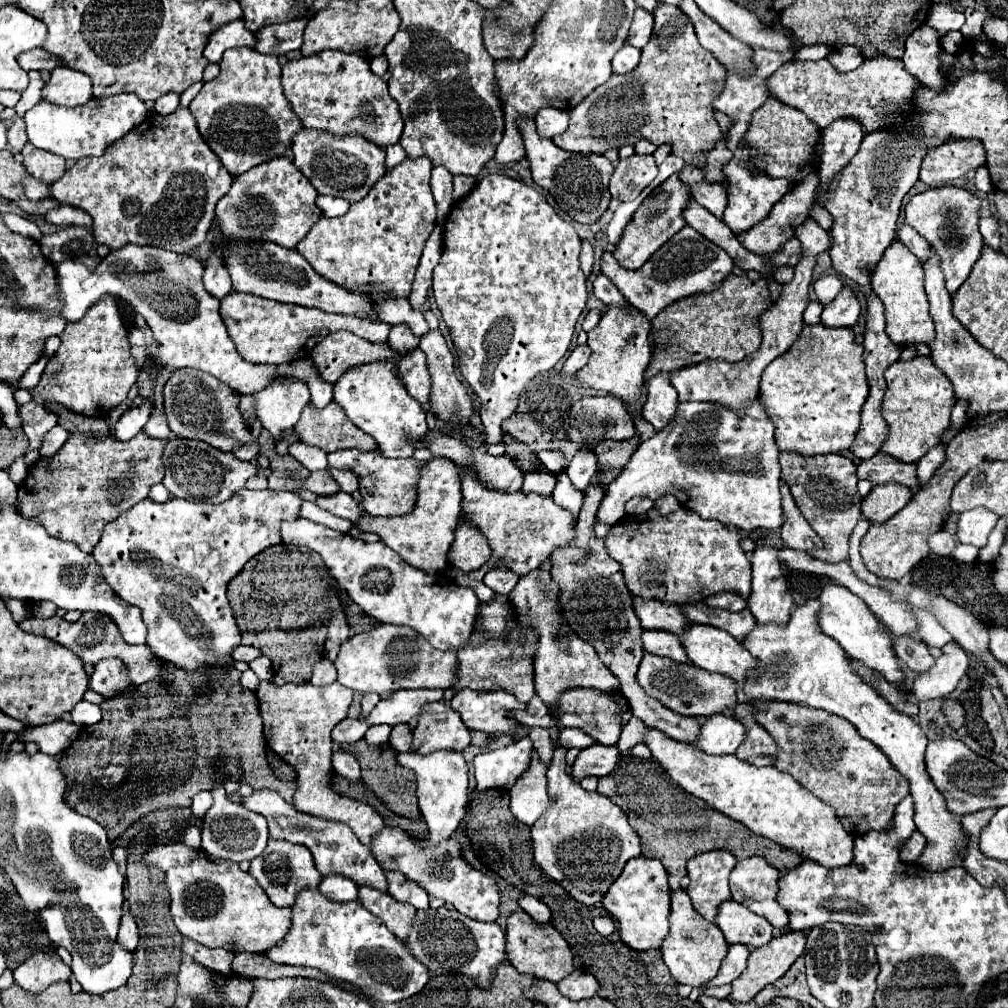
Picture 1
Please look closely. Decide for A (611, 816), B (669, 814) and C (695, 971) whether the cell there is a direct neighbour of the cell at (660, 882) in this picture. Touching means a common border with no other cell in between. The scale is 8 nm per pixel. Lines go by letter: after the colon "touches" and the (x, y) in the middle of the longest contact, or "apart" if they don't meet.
A: touches (618, 876)
B: touches (664, 868)
C: touches (668, 920)

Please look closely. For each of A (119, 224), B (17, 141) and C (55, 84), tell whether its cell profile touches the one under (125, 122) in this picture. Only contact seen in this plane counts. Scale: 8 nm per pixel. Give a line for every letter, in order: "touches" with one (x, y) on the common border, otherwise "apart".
A: touches (115, 142)
B: touches (25, 130)
C: touches (66, 105)

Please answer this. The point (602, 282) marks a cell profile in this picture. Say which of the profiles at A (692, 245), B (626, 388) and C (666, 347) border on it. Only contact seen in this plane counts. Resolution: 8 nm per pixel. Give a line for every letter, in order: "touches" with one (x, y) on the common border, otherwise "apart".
A: touches (614, 284)
B: touches (616, 305)
C: apart

